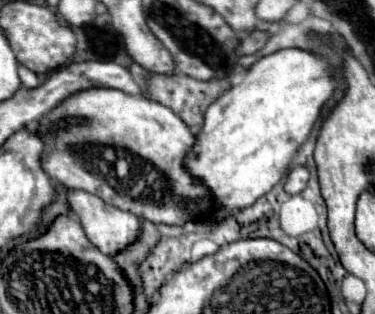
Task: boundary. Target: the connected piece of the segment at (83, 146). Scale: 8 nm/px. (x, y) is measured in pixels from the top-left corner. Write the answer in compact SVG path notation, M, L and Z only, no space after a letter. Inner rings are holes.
M94 88L84 90L80 94L70 96L68 100L60 102L52 112L42 116L38 132L42 134L46 148L42 154L42 168L44 172L60 182L66 188L72 190L84 190L90 194L100 196L104 202L132 212L138 218L144 218L152 224L166 224L166 226L184 226L188 220L204 220L210 218L220 206L216 204L212 192L188 172L184 166L184 156L192 150L196 144L196 134L190 130L186 122L178 114L174 114L170 108L138 94L124 94L120 90L108 90L108 88ZM80 116L86 122L84 124L66 124L64 118ZM118 162L128 162L128 174L130 180L122 180L118 176Z

